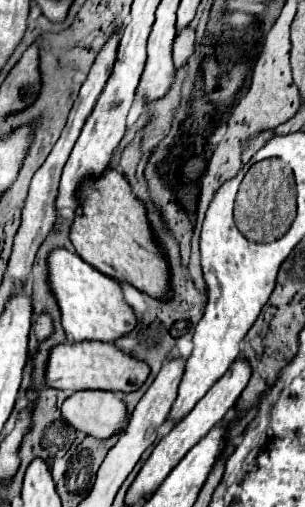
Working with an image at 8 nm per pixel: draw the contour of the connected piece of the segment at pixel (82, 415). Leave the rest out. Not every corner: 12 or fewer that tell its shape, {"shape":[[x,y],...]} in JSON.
{"shape":[[76,391],[62,417],[96,439],[128,427],[110,391]]}

